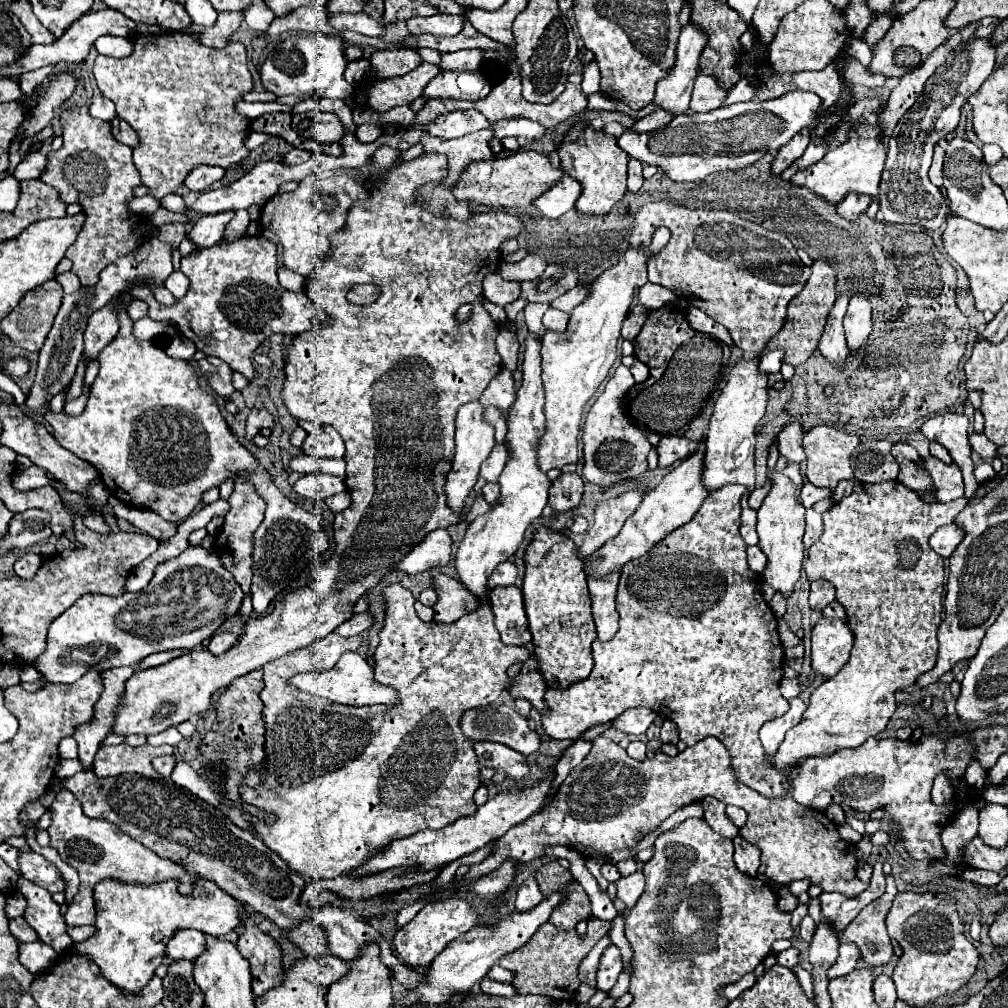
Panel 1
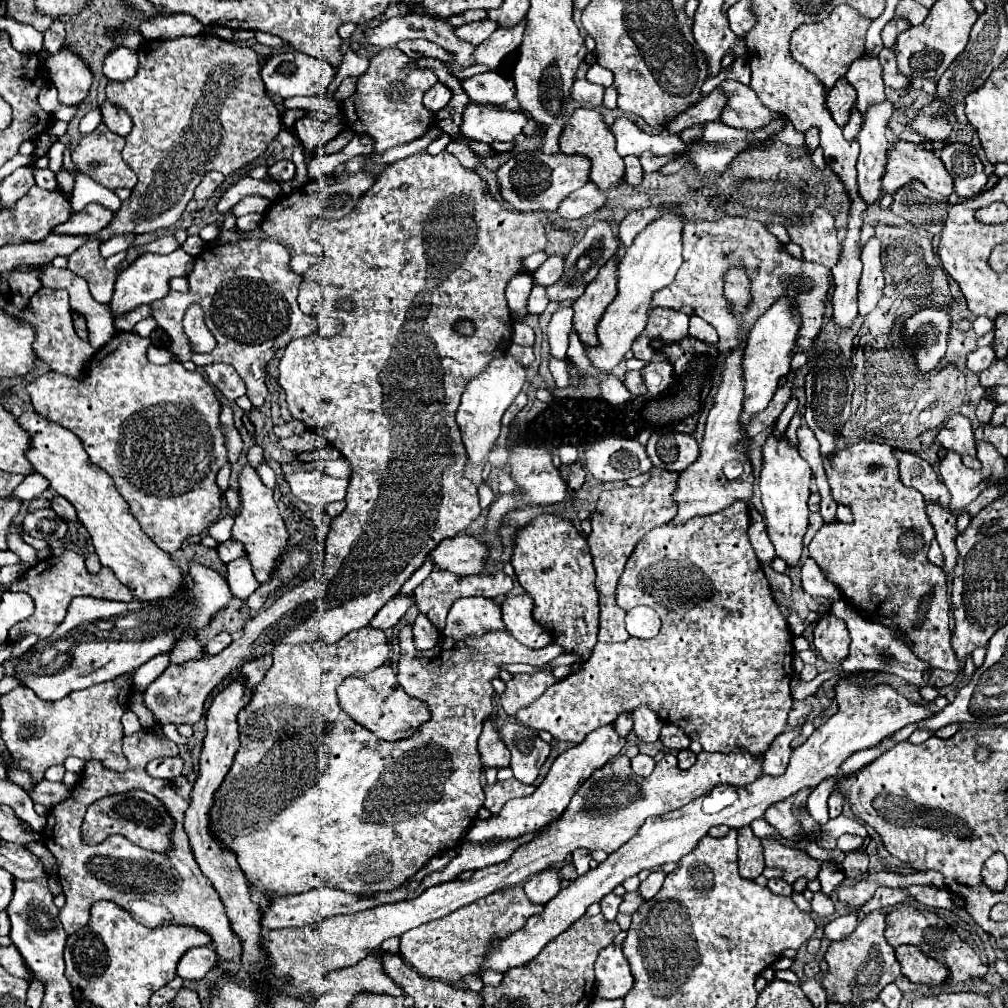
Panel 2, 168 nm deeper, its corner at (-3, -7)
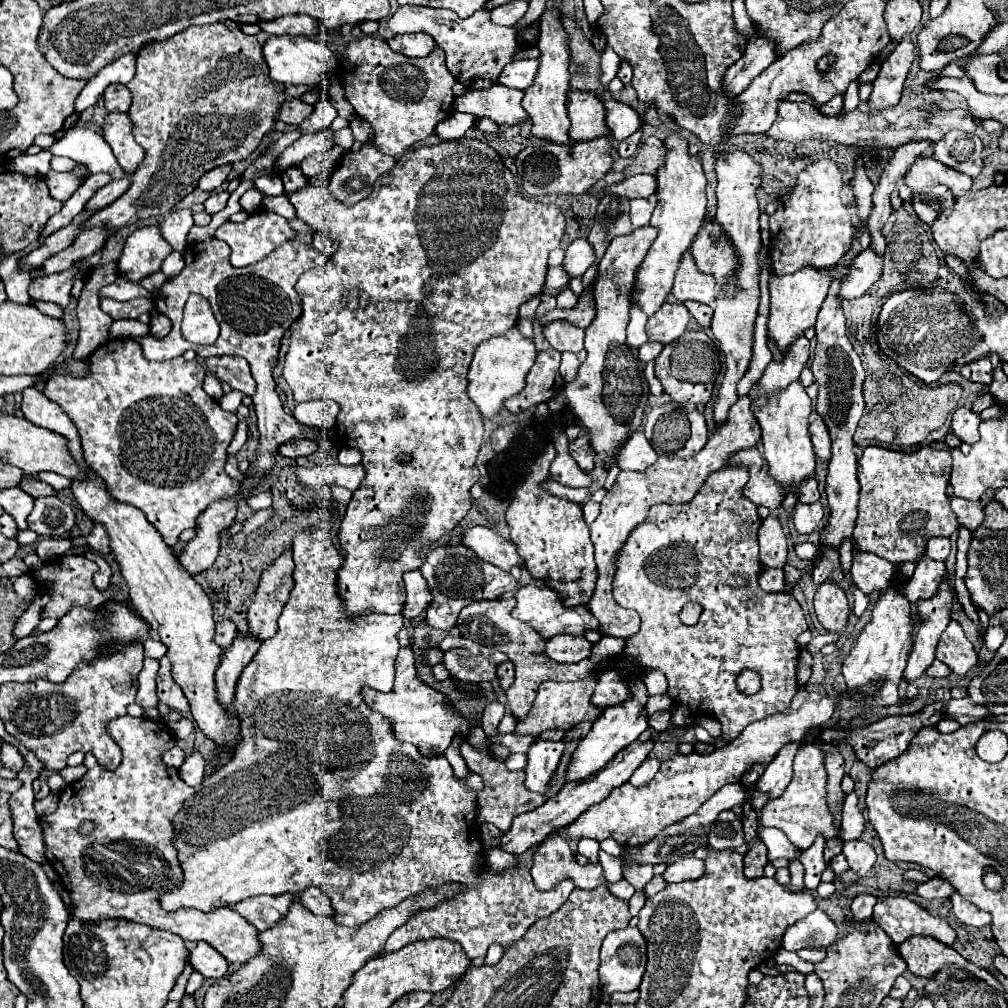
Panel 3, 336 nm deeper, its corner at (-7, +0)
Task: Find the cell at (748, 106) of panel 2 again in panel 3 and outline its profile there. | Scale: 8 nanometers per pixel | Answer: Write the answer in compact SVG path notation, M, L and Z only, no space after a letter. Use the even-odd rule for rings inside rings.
M779 102L777 108L777 118L775 124L771 126L771 130L767 132L767 136L775 138L775 140L785 140L785 142L803 142L803 140L835 140L841 144L857 144L857 146L867 146L867 148L875 148L879 144L879 148L899 148L903 144L909 144L911 140L931 140L931 144L939 142L947 132L951 130L963 130L963 132L975 132L977 128L977 120L965 112L965 110L943 110L939 106L923 106L917 110L909 110L905 114L901 114L895 122L889 122L883 114L871 116L865 114L861 110L853 110L851 114L847 114L845 118L827 118L823 116L813 104L807 102ZM927 112L933 112L931 116L927 116Z

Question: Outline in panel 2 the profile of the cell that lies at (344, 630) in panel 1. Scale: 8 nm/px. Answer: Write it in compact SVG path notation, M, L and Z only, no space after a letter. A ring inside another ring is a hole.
M397 595L391 601L387 601L387 605L379 611L379 615L375 615L375 619L371 621L371 627L379 627L379 629L389 629L395 627L397 621L405 615L405 611L411 607L413 599L411 595Z

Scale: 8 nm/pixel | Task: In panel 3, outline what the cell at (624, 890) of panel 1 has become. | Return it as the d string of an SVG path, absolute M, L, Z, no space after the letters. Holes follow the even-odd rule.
M693 856L689 858L681 858L679 862L673 862L671 866L667 866L667 870L663 872L663 878L667 884L671 882L681 882L681 880L689 880L689 878L697 878L705 872L703 860L697 860Z

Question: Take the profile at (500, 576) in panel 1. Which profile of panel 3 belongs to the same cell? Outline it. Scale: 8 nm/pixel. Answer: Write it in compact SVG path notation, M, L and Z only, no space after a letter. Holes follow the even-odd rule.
M441 546L435 548L427 554L423 562L423 578L427 580L429 592L433 594L433 602L425 610L425 620L433 628L441 630L451 630L455 626L457 614L463 606L469 604L471 598L481 600L481 598L499 598L509 590L515 590L517 582L511 578L507 572L495 568L495 566L485 566L483 560L479 560L471 550L465 546ZM489 568L489 570L487 570Z

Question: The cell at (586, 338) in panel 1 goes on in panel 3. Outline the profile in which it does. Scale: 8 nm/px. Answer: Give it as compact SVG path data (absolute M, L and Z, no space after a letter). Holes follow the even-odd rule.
M669 136L665 140L669 152L665 162L657 170L657 206L651 214L649 226L657 228L657 238L651 244L645 260L637 268L635 284L631 290L631 306L637 306L647 316L653 316L661 304L665 302L675 272L679 268L679 260L683 252L691 246L691 240L697 236L701 222L705 220L705 176L701 168L701 160L697 156L687 154L687 142L681 136Z

